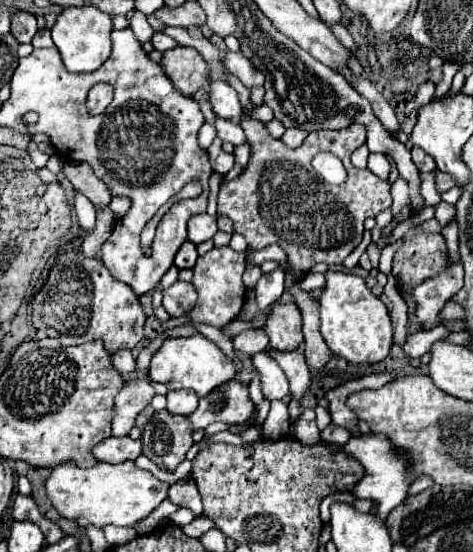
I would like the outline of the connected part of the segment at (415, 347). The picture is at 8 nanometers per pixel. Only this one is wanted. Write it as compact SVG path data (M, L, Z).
M439 324L439 326L435 326L435 328L429 328L429 330L415 332L415 334L407 336L405 354L407 354L407 356L411 356L411 358L421 358L433 342L447 338L449 334L451 334L451 332L449 332L443 324Z

